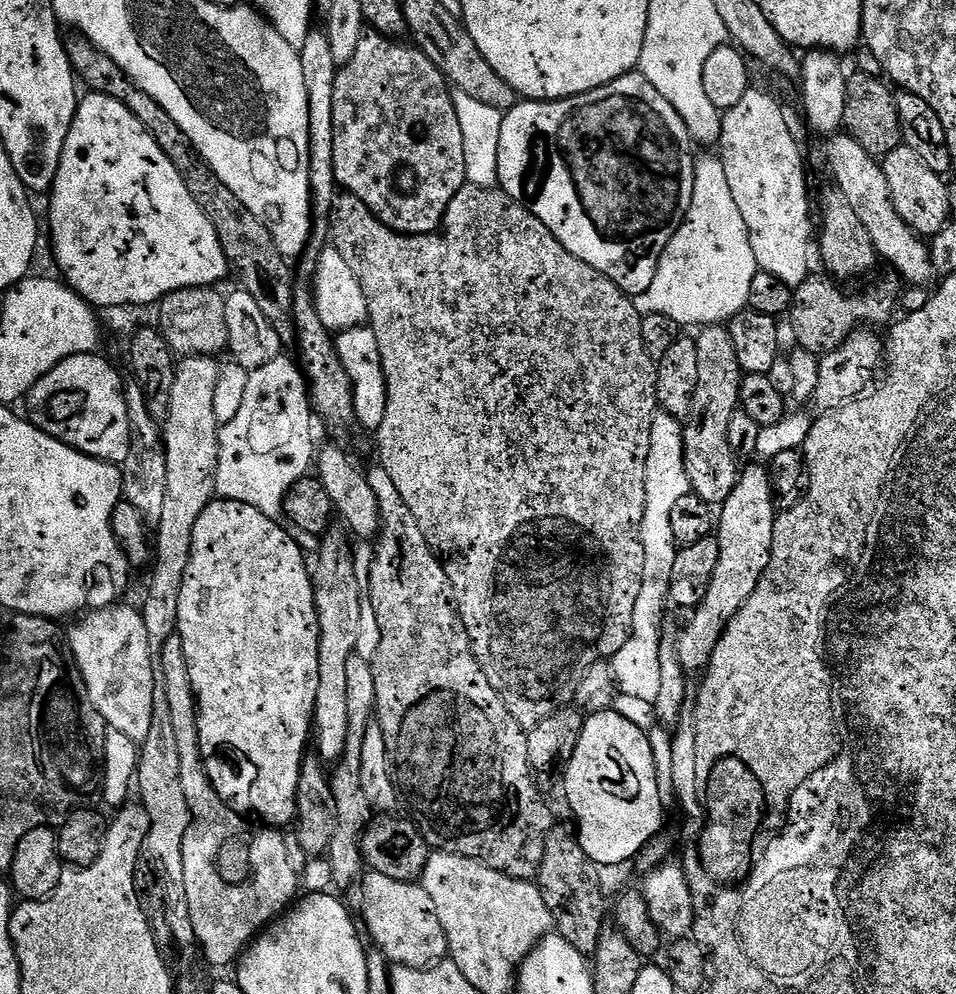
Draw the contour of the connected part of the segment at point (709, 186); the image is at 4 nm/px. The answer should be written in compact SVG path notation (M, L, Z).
M719 155L700 156L694 166L694 198L680 229L670 238L650 290L635 297L641 317L662 314L675 324L720 326L748 308L750 282L758 271L750 234L726 179Z

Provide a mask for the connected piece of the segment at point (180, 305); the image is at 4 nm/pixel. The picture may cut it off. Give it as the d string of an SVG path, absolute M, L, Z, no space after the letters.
M187 288L174 291L159 303L160 324L164 340L172 348L175 355L211 356L228 348L229 336L226 323L225 295L216 288Z

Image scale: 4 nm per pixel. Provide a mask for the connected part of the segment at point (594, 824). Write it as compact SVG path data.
M613 710L588 716L584 721L582 738L578 738L578 746L574 750L574 758L570 758L568 769L565 770L562 777L562 784L564 783L564 792L568 795L568 804L572 807L573 814L576 815L574 824L578 829L578 839L582 850L586 850L588 857L590 857L597 866L605 866L604 864L624 864L627 860L635 861L637 857L639 857L640 851L659 837L656 835L659 834L660 827L664 824L666 805L662 802L660 791L658 790L658 778L656 777L658 765L656 765L656 756L652 753L652 744L648 741L648 738L650 738L650 736L647 731L639 729L634 722L627 721L622 714Z

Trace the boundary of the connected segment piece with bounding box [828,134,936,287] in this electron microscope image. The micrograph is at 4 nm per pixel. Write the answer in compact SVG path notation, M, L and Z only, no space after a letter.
M836 134L831 137L832 145L828 148L828 156L832 159L832 176L835 187L846 194L846 198L861 219L862 226L870 233L874 241L877 255L896 269L895 273L909 285L923 287L928 285L936 271L929 245L894 210L890 186L886 182L881 161L871 156L853 136Z

